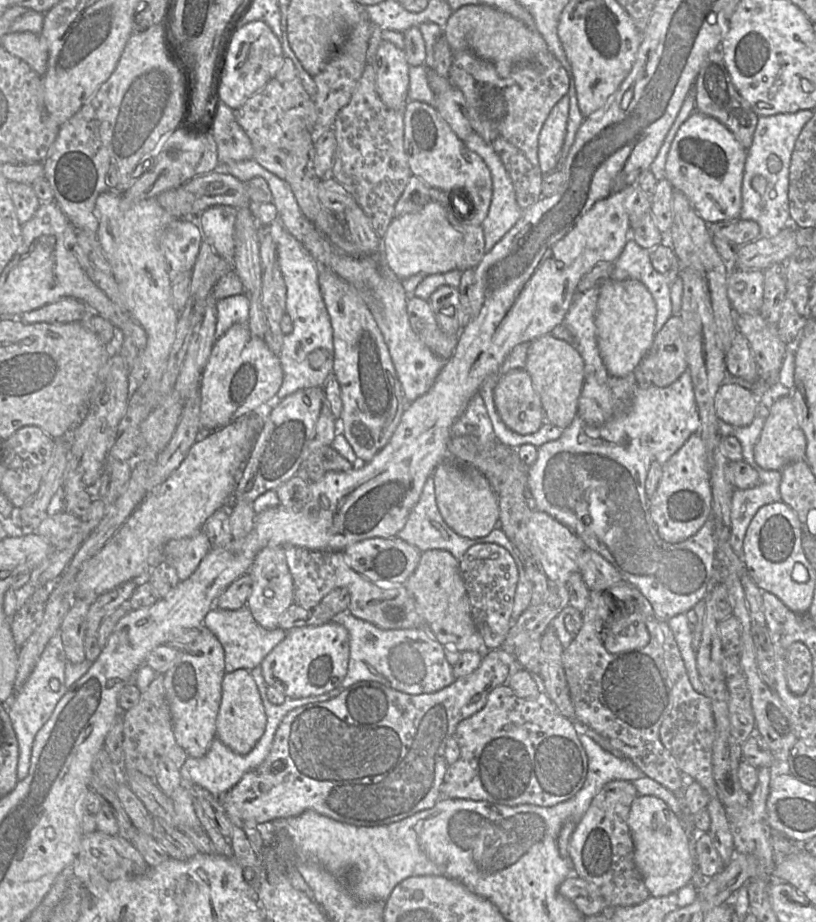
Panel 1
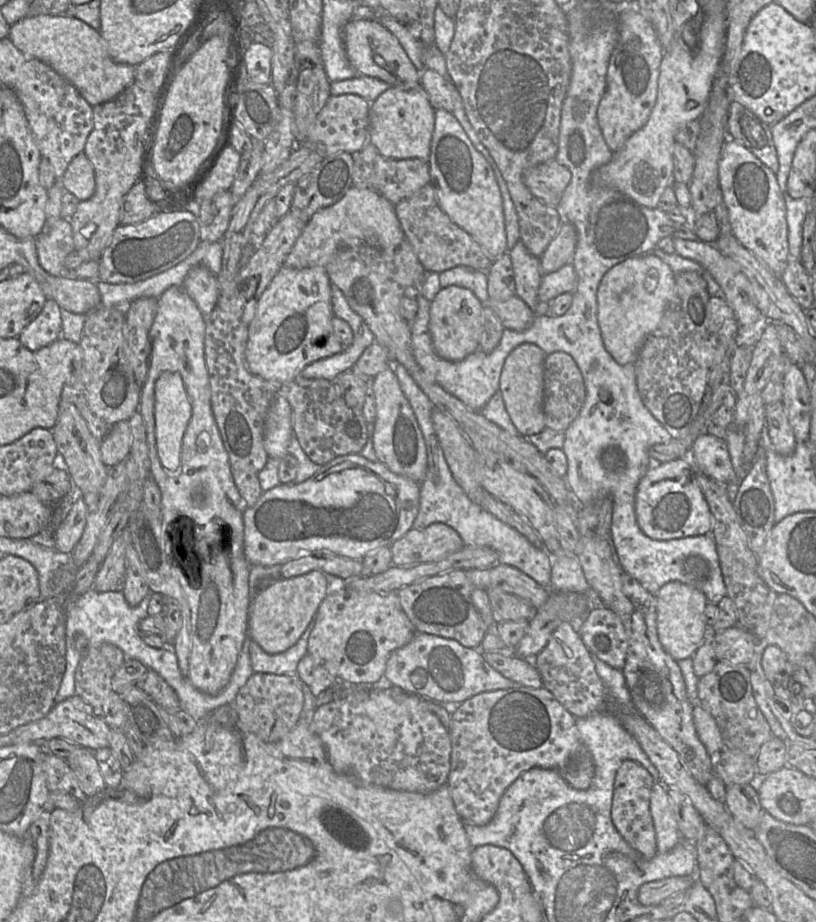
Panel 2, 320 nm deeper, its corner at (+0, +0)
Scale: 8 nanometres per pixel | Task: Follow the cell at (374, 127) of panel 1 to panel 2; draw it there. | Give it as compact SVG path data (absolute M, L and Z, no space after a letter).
M378 155L373 189L396 206L431 182L428 162L418 158L395 160Z

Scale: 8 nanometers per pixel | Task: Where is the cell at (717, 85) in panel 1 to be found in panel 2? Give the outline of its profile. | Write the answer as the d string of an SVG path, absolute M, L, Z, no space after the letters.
M736 101L729 105L727 134L742 143L771 171L778 172L779 162L770 125Z

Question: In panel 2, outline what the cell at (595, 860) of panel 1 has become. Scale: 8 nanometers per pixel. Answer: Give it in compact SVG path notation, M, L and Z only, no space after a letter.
M624 760L618 768L611 806L611 820L623 839L645 859L651 859L656 853L656 838L649 800L654 780L649 772L639 763Z

